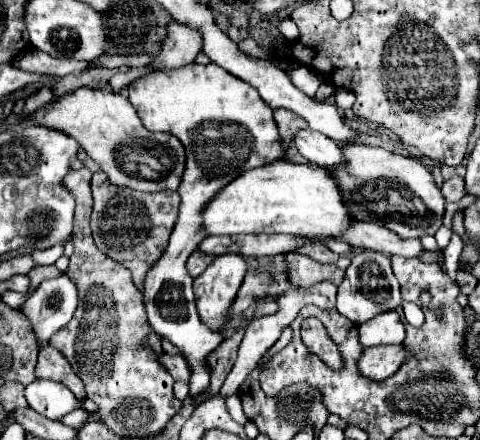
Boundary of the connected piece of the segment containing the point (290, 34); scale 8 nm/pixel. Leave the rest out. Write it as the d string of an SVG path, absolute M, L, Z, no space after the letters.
M290 18L280 21L278 28L282 35L290 41L295 41L299 36L299 30L295 22Z

